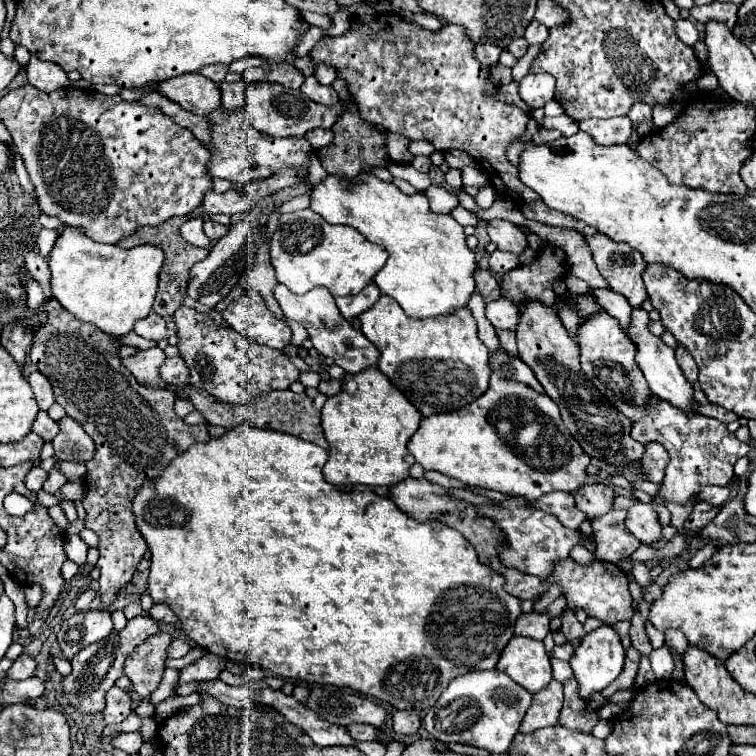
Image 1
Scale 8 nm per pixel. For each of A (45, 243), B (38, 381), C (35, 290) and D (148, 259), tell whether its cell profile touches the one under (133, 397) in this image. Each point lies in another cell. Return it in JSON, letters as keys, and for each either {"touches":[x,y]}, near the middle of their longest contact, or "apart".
{"A":{"touches":[39,254]},"B":{"touches":[49,383]},"C":{"touches":[40,286]},"D":{"touches":[70,312]}}

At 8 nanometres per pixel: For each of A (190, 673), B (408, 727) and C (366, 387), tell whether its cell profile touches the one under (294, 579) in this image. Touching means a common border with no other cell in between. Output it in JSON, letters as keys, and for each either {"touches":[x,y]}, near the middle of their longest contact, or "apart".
{"A":{"touches":[217,655]},"B":{"touches":[410,709]},"C":{"touches":[336,486]}}

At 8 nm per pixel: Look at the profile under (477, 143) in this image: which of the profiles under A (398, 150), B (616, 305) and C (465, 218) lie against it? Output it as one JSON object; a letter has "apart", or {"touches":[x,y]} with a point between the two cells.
{"A":{"touches":[396,132]},"B":{"touches":[622,296]},"C":"apart"}

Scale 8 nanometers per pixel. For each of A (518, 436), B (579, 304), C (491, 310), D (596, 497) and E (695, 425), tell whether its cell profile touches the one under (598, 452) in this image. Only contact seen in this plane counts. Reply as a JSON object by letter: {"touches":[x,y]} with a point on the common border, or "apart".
{"A":{"touches":[566,426]},"B":{"touches":[562,321]},"C":{"touches":[518,320]},"D":"apart","E":{"touches":[633,438]}}

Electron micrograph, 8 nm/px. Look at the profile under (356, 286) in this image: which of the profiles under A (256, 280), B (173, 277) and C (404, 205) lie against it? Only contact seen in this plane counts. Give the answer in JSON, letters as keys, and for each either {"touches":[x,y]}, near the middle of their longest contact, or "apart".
{"A":{"touches":[271,264]},"B":"apart","C":{"touches":[359,233]}}

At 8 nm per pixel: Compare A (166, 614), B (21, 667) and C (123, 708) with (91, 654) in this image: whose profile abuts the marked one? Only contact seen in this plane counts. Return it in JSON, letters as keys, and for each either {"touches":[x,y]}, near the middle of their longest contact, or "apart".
{"A":{"touches":[152,618]},"B":"apart","C":{"touches":[105,698]}}

